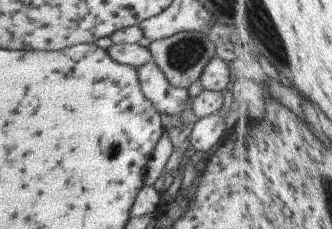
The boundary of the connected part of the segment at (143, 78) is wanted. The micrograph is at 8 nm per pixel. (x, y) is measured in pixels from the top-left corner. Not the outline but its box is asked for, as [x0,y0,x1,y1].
[134,60,189,117]

